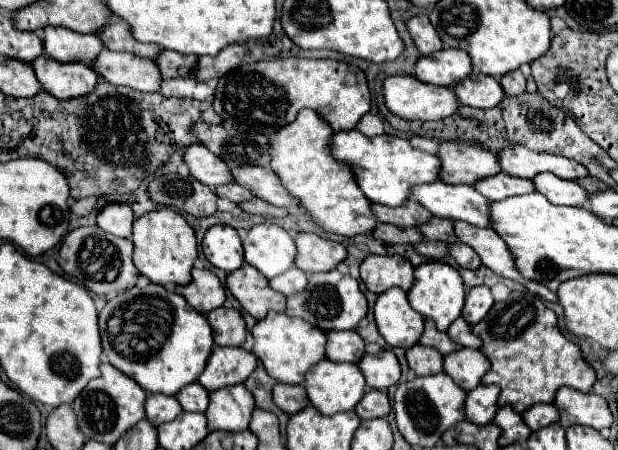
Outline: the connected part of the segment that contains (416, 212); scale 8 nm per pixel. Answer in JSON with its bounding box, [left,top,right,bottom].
[372,197,432,227]

